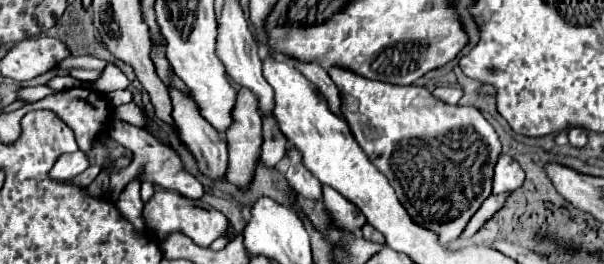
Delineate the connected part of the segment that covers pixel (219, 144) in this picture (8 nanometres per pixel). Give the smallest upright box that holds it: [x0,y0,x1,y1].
[169,88,227,182]

